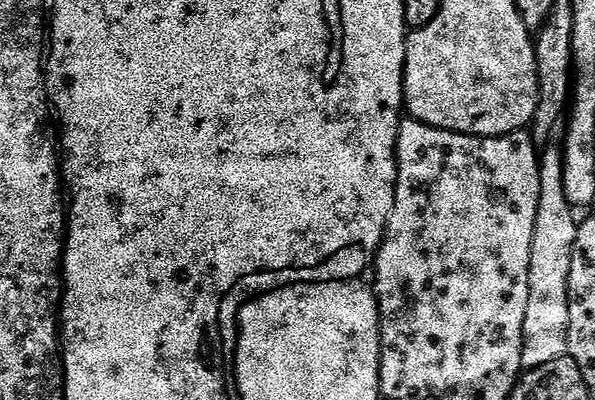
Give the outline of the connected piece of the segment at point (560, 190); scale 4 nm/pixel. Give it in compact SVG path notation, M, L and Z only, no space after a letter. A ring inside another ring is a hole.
M541 161L538 216L528 269L530 300L526 304L522 348L522 360L528 368L550 364L550 360L565 357L568 352L568 277L578 225L578 218L572 214L574 207L566 200L564 191L563 165L559 161Z

